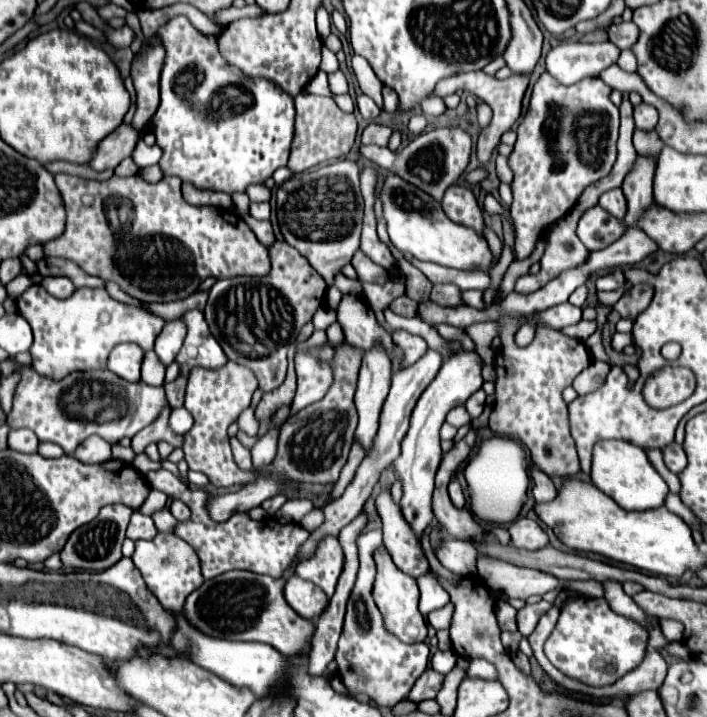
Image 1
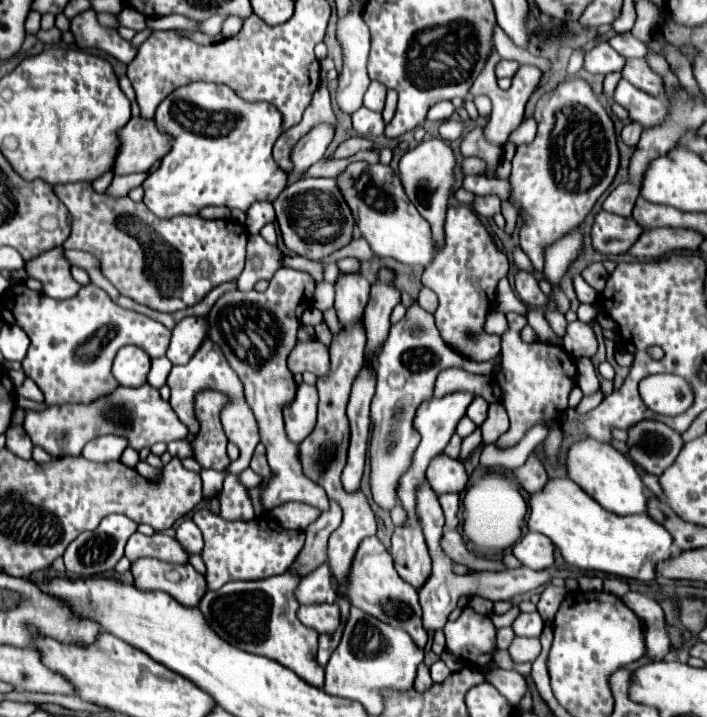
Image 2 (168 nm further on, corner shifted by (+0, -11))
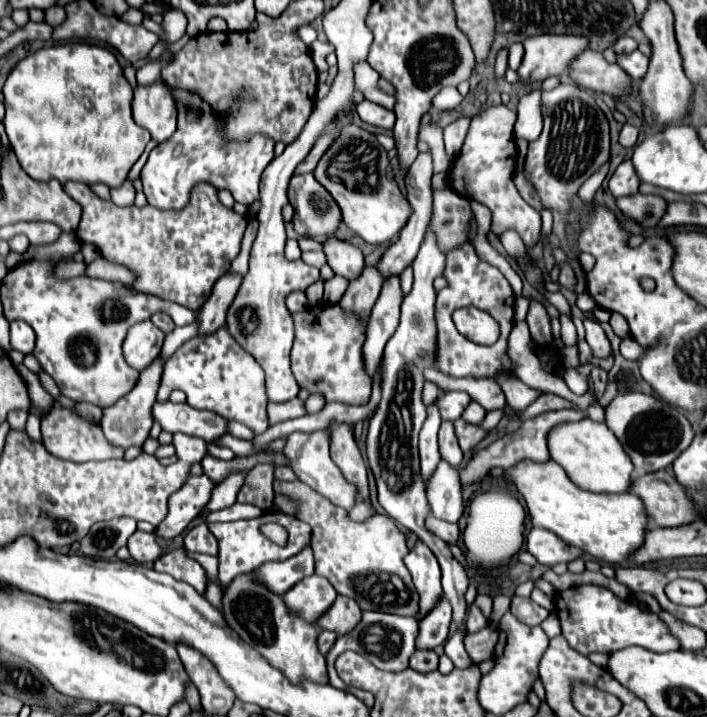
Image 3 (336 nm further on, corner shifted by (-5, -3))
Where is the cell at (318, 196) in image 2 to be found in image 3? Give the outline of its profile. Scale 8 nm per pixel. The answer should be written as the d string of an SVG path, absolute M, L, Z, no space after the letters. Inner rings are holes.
M311 174L291 178L289 200L295 206L293 226L299 236L329 238L337 232L341 210Z

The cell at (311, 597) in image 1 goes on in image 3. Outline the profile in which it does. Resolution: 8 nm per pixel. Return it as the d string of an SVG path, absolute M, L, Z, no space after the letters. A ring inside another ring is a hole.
M337 596L335 604L321 616L317 622L319 628L337 632L337 636L351 632L359 622L361 622L361 608L355 604L353 598L347 596Z

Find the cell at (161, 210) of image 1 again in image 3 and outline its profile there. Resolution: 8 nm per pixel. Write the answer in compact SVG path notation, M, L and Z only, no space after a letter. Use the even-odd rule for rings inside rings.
M67 182L63 188L73 200L77 200L83 206L83 218L77 228L79 240L95 244L99 248L101 256L105 256L107 260L125 264L127 268L131 268L137 274L137 282L133 288L139 292L161 296L165 300L177 302L189 310L197 312L203 306L203 302L209 298L209 292L211 292L215 280L229 270L233 258L239 254L247 220L245 220L245 216L235 214L231 208L225 208L219 202L217 188L213 184L207 184L207 182L197 184L191 190L191 198L189 198L187 206L181 210L159 210L149 204L143 208L135 208L135 206L119 208L113 202L105 202L105 200L97 198L87 184Z

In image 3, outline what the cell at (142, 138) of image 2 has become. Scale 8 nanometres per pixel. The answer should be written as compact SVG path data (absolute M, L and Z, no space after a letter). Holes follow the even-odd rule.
M157 80L147 86L137 84L133 94L135 122L145 126L155 142L163 142L173 136L177 124L177 108L171 88L163 80Z

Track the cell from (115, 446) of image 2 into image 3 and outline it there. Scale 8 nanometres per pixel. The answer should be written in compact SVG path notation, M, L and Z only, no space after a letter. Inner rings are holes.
M157 356L157 360L153 360L147 368L143 368L143 372L139 374L139 380L137 380L135 388L133 388L129 394L125 394L123 398L119 398L113 406L103 408L101 428L103 428L105 438L107 438L111 444L117 444L117 446L121 446L121 448L131 448L131 446L143 448L143 442L147 440L149 430L151 430L151 424L153 424L151 408L153 408L153 404L155 404L157 388L159 388L159 382L161 382L163 364L165 364L163 356Z

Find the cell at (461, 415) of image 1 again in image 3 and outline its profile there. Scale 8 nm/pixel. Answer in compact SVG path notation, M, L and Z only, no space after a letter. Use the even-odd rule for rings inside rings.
M471 402L471 404L465 408L463 418L465 418L469 424L481 424L483 418L485 418L485 414L487 414L487 410L485 410L481 404Z

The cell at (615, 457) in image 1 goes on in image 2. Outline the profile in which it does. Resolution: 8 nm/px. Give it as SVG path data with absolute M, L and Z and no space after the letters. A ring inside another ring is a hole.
M580 440L568 450L566 466L568 476L608 512L626 516L626 514L642 514L648 510L646 486L642 484L634 464L628 458L624 458L614 446L596 444L596 440Z

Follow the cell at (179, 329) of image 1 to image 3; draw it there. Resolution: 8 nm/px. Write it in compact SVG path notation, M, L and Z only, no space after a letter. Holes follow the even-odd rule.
M227 272L225 276L221 276L215 282L209 300L201 306L201 310L197 310L199 334L211 334L211 332L215 332L217 328L221 328L225 324L227 308L233 302L241 282L243 282L243 276L233 274L233 272Z

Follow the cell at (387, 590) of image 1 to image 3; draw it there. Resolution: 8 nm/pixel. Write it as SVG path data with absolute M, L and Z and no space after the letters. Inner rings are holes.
M275 480L273 490L275 494L289 496L297 504L295 516L313 528L311 548L315 552L317 576L327 578L339 594L353 598L363 610L381 610L399 616L417 614L419 596L413 588L411 574L403 564L409 548L405 544L405 534L389 516L373 514L365 522L347 520L343 508L317 496L317 492L303 482Z

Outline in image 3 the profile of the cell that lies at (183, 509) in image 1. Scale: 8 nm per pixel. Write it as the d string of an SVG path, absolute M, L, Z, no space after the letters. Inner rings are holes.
M199 522L185 532L185 550L217 556L217 552L219 552L217 550L217 540L215 540L215 536L211 534L211 530L207 528L205 522Z

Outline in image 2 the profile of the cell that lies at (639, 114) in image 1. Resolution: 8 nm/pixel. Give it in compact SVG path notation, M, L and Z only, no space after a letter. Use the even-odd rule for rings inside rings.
M630 122L624 130L622 130L622 140L628 144L628 146L636 146L640 142L640 134L642 134L644 126L640 122Z

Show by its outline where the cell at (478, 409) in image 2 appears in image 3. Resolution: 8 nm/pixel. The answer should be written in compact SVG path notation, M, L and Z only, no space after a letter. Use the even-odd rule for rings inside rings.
M427 368L425 380L431 380L445 390L465 390L475 402L483 404L485 410L497 410L507 406L505 394L499 382L493 378L449 378L435 368Z

